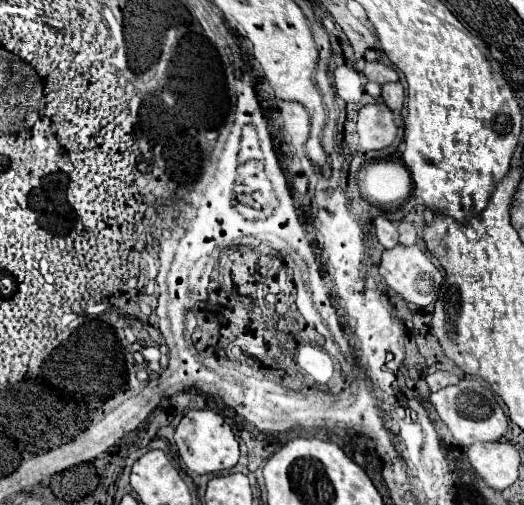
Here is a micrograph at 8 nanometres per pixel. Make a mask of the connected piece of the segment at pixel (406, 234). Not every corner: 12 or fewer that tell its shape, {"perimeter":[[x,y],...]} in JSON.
{"perimeter":[[399,221],[399,243],[417,243],[417,231]]}

